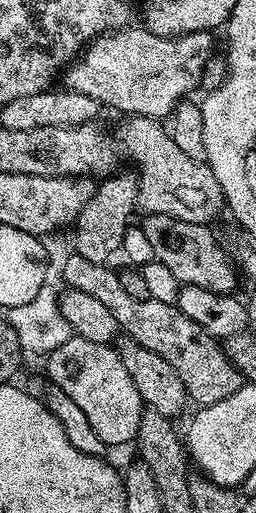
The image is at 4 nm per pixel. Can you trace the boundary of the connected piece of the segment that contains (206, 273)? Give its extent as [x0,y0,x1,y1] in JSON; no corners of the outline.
[142,214,237,295]

